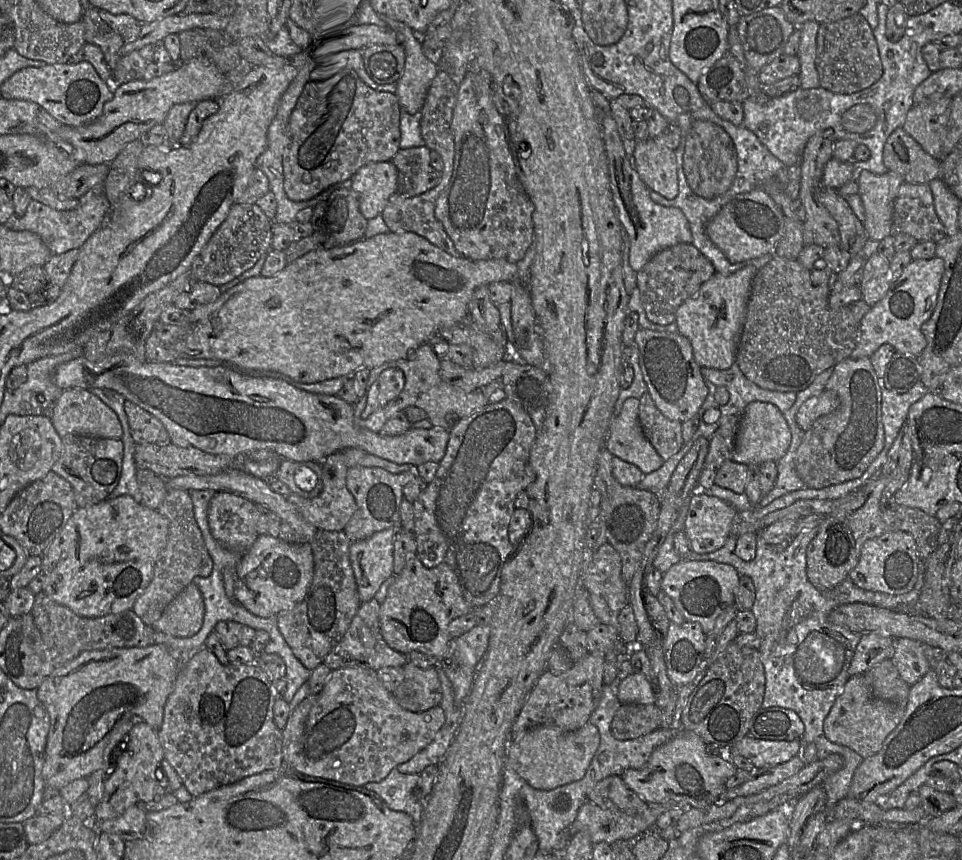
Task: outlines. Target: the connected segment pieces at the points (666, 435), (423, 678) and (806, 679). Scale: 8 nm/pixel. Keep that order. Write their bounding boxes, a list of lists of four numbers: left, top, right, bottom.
[[639,392,684,461],[392,661,442,712],[683,527,925,808]]

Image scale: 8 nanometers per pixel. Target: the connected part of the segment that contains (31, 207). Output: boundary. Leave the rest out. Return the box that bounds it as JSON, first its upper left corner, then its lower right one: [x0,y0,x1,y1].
[5,186,111,254]

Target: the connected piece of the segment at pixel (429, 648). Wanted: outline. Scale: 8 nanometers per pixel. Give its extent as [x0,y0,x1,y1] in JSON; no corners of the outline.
[379,554,491,659]

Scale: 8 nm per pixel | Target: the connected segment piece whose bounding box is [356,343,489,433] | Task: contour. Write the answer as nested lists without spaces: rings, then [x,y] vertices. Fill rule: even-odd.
[[[424,343],[408,358],[391,361],[372,368],[369,371],[366,391],[370,389],[377,377],[384,370],[389,368],[398,368],[403,371],[405,376],[405,385],[397,397],[389,401],[384,407],[372,413],[367,418],[356,418],[356,423],[358,423],[360,427],[379,433],[384,424],[398,412],[404,411],[410,406],[416,406],[426,412],[427,419],[434,427],[441,427],[449,431],[455,424],[452,421],[448,422],[446,420],[446,414],[455,413],[460,419],[463,419],[489,404],[489,400],[483,395],[481,390],[466,392],[445,382],[439,375],[440,362],[441,359],[434,353],[431,345]]]

